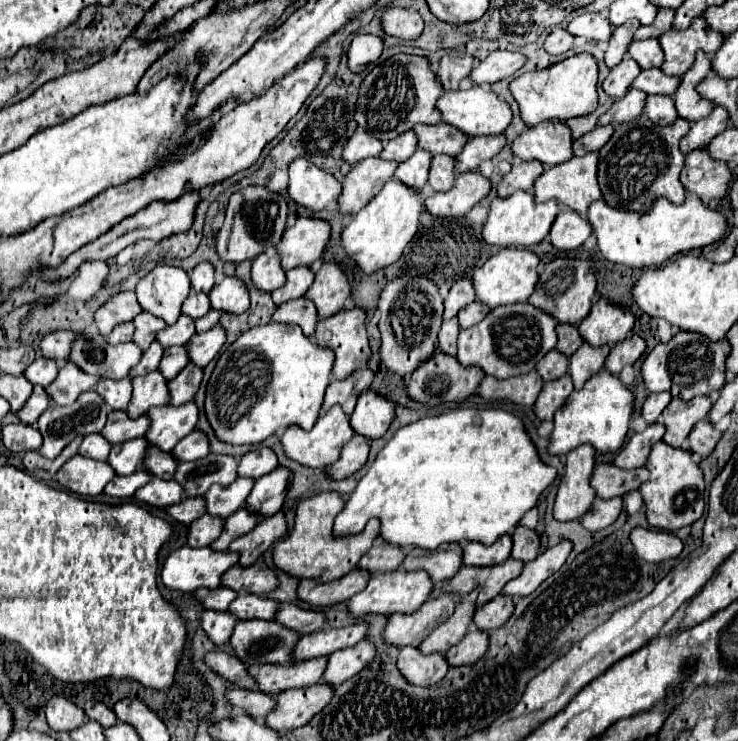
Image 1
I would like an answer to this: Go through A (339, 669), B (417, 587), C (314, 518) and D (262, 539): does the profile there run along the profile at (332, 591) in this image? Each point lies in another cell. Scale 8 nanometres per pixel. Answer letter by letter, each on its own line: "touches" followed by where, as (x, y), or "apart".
A: apart
B: touches (359, 591)
C: touches (327, 581)
D: apart

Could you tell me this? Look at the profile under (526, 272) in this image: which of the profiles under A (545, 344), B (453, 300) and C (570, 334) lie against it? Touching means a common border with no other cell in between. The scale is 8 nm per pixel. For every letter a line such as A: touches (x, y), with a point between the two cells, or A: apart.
A: touches (508, 304)
B: touches (473, 288)
C: apart

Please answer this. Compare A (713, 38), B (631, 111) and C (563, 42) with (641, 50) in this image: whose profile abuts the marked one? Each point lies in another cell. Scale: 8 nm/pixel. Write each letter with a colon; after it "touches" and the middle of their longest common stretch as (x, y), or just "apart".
A: touches (662, 51)
B: apart
C: apart

